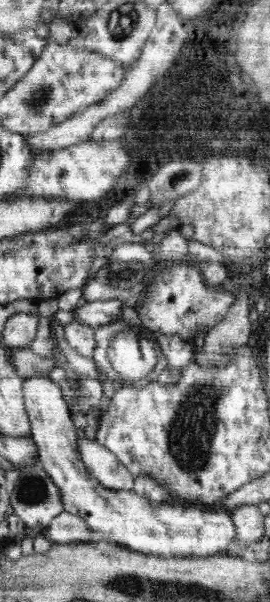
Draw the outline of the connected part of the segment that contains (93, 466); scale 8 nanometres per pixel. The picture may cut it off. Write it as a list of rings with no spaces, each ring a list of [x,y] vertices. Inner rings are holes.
[[[80,434],[77,439],[83,464],[87,471],[103,486],[113,491],[133,490],[134,477],[131,472],[110,453],[106,447]]]

